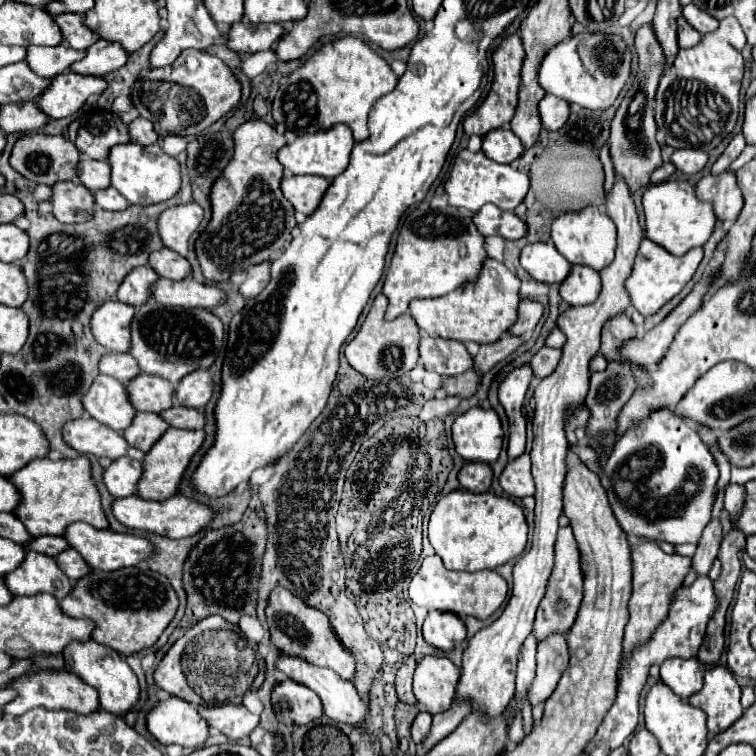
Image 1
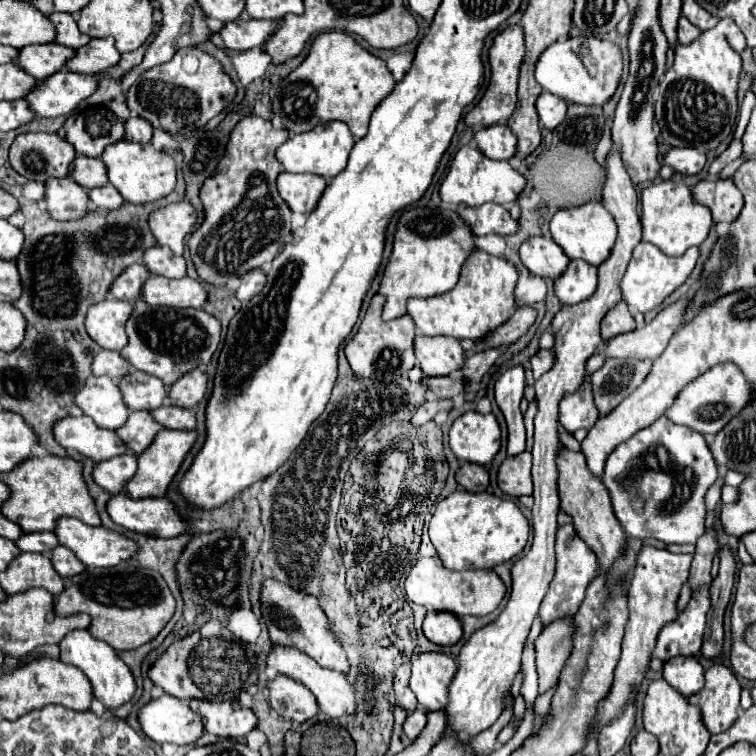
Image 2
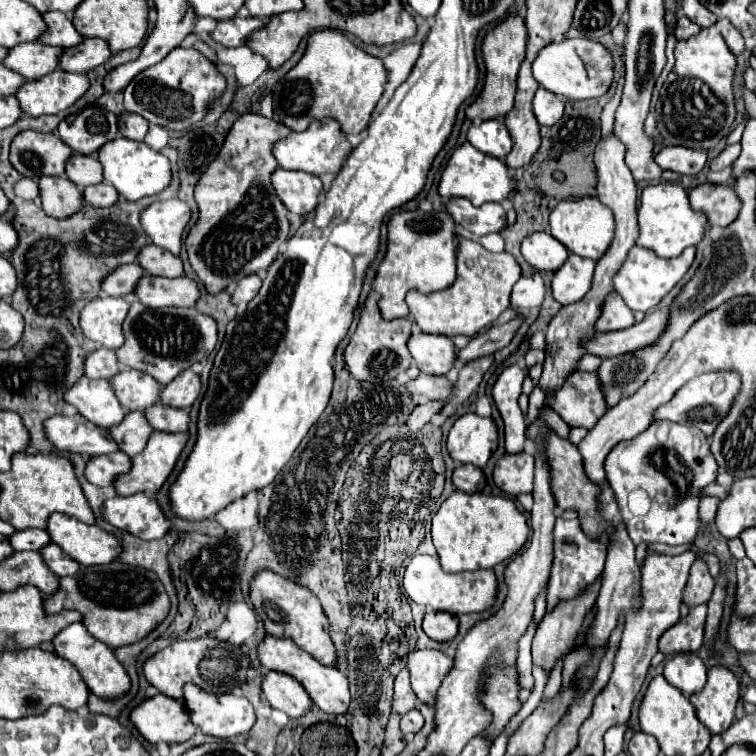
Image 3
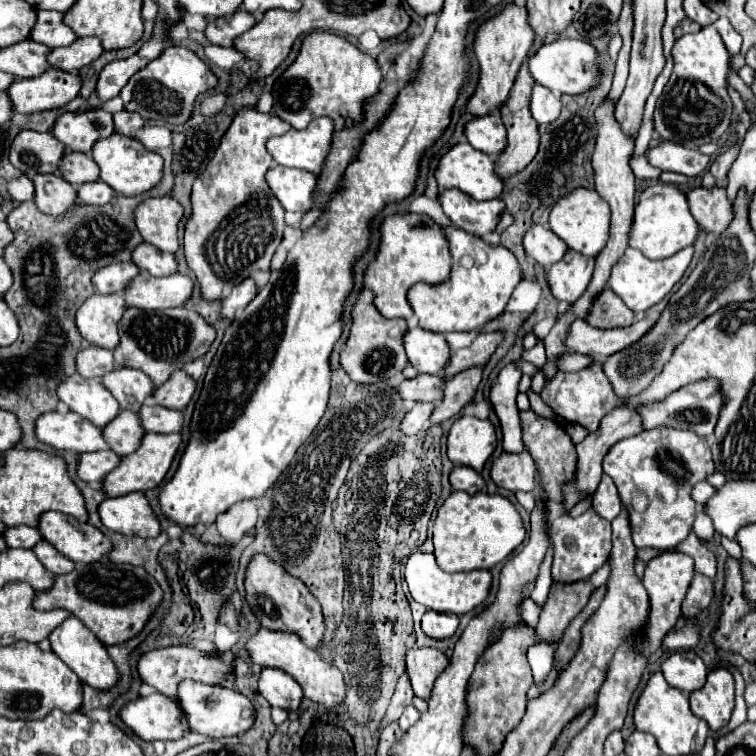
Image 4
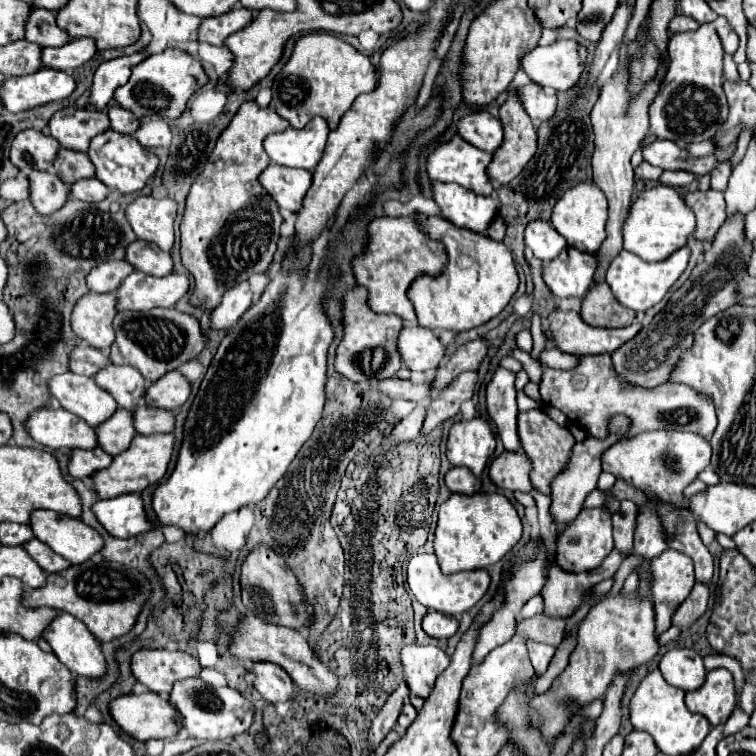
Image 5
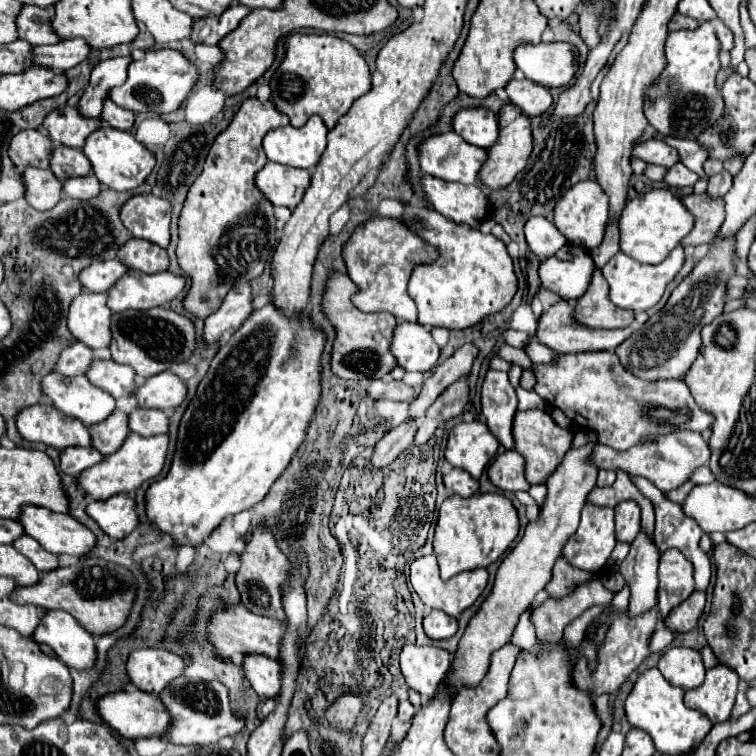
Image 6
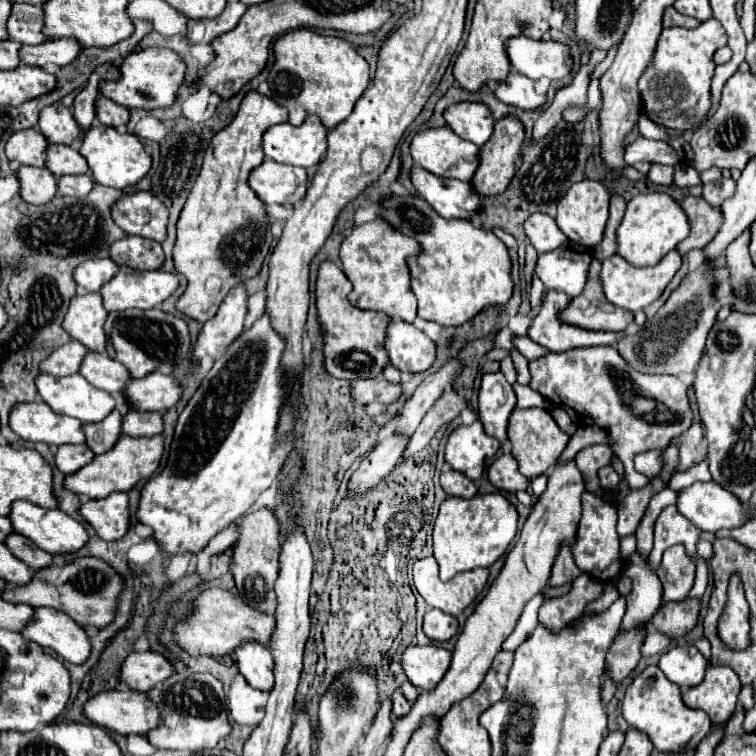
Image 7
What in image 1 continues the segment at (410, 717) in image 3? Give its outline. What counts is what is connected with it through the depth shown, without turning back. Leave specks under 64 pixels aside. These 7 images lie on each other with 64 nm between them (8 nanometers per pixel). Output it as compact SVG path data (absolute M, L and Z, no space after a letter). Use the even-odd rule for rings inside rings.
M420 712L420 714L416 716L416 720L414 720L414 724L412 724L412 740L414 740L416 744L420 744L420 742L428 736L430 724L432 724L432 716L430 716L428 712Z

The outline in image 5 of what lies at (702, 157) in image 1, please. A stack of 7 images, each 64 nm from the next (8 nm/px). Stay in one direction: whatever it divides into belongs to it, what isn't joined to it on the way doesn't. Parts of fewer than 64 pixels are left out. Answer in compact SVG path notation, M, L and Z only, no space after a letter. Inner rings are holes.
M656 140L644 148L644 160L662 170L686 170L696 176L712 172L718 164L714 156L694 158L684 148L672 144L670 140Z

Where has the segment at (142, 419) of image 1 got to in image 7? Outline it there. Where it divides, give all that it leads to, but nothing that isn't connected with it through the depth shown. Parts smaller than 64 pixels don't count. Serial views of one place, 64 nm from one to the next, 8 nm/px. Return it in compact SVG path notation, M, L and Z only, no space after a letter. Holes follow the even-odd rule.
M112 410L108 418L96 424L86 424L84 434L86 434L86 446L94 454L104 454L114 448L116 440L120 438L120 428L122 428L122 414L118 410Z

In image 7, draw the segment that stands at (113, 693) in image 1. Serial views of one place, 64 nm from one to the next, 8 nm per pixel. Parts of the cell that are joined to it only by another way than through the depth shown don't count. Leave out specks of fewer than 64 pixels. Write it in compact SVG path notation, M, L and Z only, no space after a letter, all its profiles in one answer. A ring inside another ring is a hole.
M36 608L34 618L22 630L22 636L52 648L70 664L84 664L92 650L86 630L68 614L54 608Z

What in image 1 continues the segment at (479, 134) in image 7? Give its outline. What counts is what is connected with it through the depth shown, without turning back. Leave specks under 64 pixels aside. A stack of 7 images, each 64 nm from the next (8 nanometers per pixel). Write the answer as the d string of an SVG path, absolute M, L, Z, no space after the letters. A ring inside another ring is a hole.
M508 126L488 132L482 140L482 150L488 158L500 164L512 164L524 154L524 146L520 138Z

